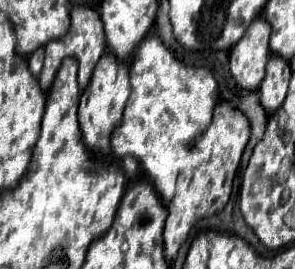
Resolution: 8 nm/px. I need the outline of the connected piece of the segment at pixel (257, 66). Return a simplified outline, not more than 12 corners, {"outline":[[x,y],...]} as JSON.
{"outline":[[253,19],[231,47],[231,75],[243,89],[265,77],[269,23]]}

